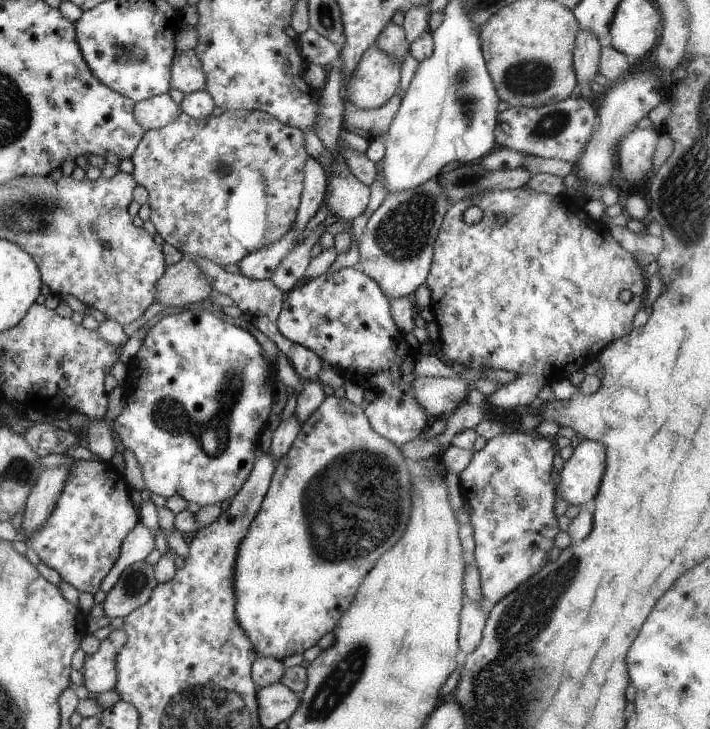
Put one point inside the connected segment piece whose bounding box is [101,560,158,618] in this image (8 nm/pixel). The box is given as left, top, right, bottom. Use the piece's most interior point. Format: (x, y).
(134, 585)

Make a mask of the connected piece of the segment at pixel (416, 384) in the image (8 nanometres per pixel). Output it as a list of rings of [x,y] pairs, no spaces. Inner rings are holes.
[[[415,377],[411,388],[427,416],[443,416],[455,410],[468,393],[469,385],[456,377]]]

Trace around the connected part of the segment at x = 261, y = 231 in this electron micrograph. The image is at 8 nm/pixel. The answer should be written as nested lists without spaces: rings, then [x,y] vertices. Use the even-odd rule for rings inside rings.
[[[235,109],[224,111],[219,116],[211,116],[197,120],[185,113],[179,113],[173,122],[158,129],[146,130],[137,143],[130,160],[133,164],[133,178],[136,184],[145,187],[148,194],[147,204],[150,208],[148,220],[153,223],[155,232],[169,244],[174,246],[183,256],[194,259],[205,259],[223,267],[226,264],[238,263],[246,254],[275,242],[284,235],[294,221],[303,190],[304,162],[309,158],[304,147],[303,133],[295,127],[279,122],[273,115],[265,111]]]

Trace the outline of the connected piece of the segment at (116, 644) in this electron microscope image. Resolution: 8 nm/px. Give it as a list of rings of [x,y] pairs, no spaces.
[[[113,629],[105,639],[100,640],[97,650],[84,656],[81,668],[77,668],[83,678],[83,686],[93,694],[114,688],[116,683],[115,659],[117,651],[127,640],[123,629]]]

